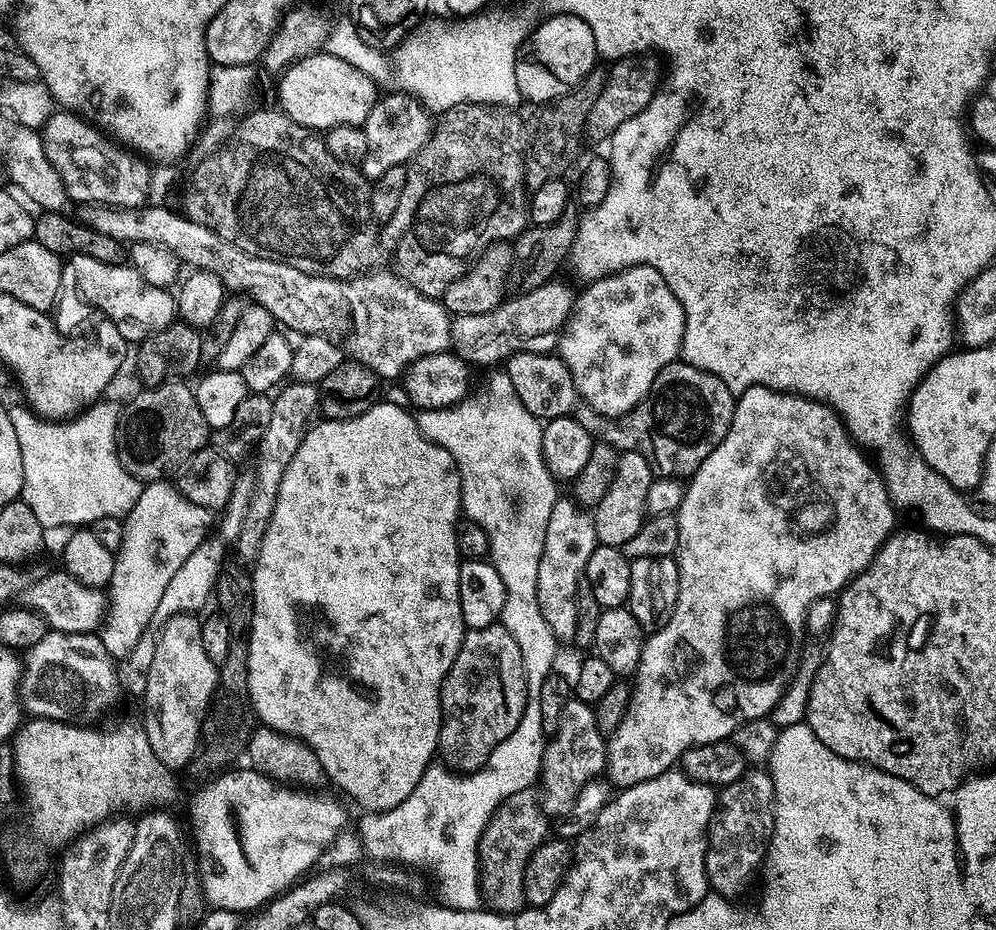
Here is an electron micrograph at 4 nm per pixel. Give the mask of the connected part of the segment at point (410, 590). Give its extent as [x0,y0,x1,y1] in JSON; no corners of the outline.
[248,402,465,812]

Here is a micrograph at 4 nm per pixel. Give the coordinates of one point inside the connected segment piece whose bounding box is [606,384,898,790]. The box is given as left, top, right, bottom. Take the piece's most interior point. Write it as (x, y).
(787, 510)

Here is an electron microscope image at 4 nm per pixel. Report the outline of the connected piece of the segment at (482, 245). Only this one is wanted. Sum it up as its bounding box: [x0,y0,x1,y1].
[382,103,529,297]

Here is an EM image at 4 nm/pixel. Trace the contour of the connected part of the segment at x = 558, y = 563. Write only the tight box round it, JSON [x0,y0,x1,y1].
[538,498,597,642]

